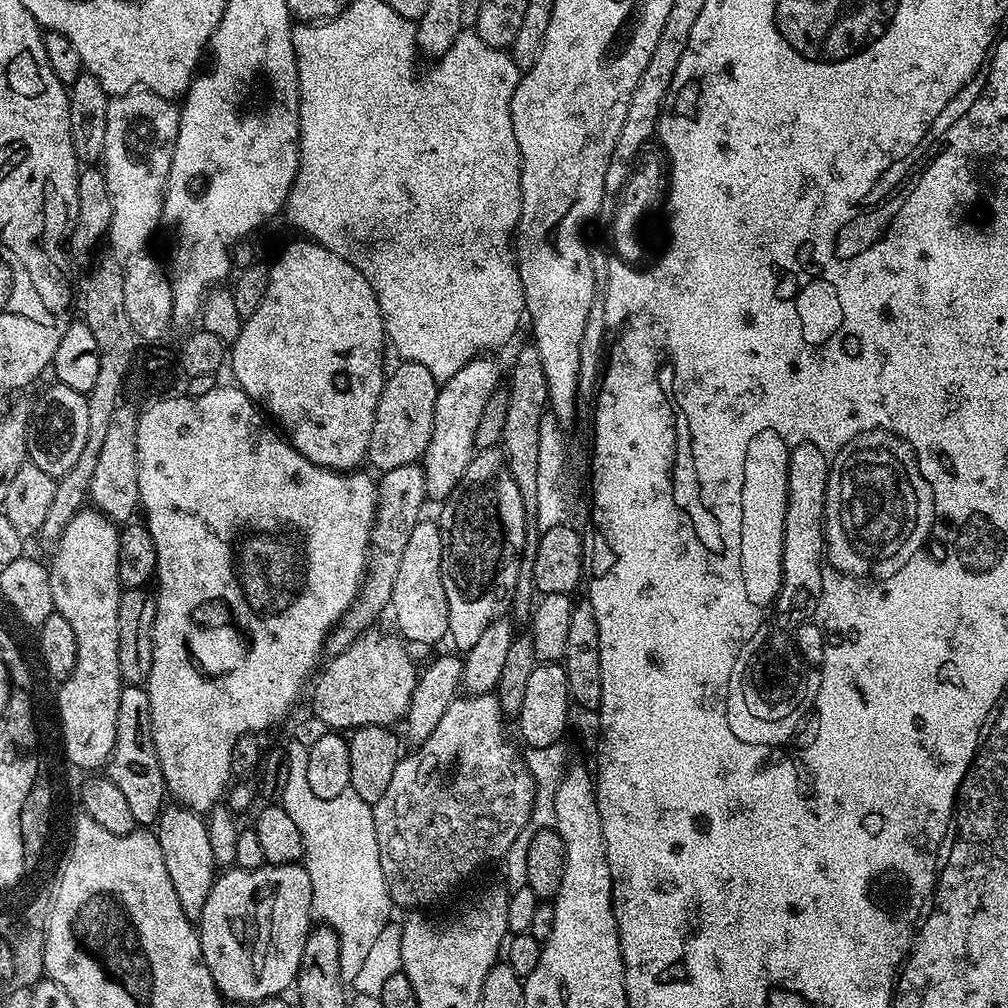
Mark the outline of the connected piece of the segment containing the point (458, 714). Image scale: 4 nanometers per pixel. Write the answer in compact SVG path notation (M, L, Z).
M492 692L461 695L452 701L446 714L442 714L442 718L430 738L415 745L409 756L408 753L401 755L398 766L394 766L394 775L390 778L390 786L386 786L386 794L382 794L382 798L378 798L378 802L372 805L372 813L374 814L374 834L378 838L378 858L382 862L382 874L388 883L388 893L392 903L397 909L424 910L427 909L424 908L427 904L438 903L443 896L450 895L471 872L478 871L483 864L488 864L491 860L503 861L510 846L514 846L514 838L518 838L518 834L526 826L534 806L536 787L521 749L518 750L512 745L512 740L508 737L508 728L504 723L506 723L506 717L500 700Z

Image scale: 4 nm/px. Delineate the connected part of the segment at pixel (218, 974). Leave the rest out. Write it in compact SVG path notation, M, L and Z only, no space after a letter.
M265 863L263 868L254 868L240 874L237 880L224 880L218 878L210 886L210 894L206 897L206 906L202 906L200 911L200 919L198 921L198 931L200 934L200 959L204 965L210 970L210 974L214 978L216 988L220 991L221 997L225 1001L237 1000L244 1006L250 1006L259 1000L270 1000L280 998L285 995L284 991L291 989L296 983L296 975L300 969L302 962L302 950L306 946L306 938L310 929L314 924L314 913L312 910L312 882L310 874L303 863L294 864L269 864Z

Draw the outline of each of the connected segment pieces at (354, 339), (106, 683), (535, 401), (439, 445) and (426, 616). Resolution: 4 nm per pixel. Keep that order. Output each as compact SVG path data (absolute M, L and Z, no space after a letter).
M296 239L300 240L286 245L281 250L280 257L274 262L271 261L268 270L268 289L266 290L266 298L262 298L262 306L258 306L258 310L254 310L254 314L246 317L241 323L238 338L231 341L230 364L232 360L232 372L236 375L235 383L239 388L279 425L288 443L295 446L307 460L323 468L334 468L337 472L356 470L365 463L368 455L370 430L374 430L374 414L378 410L378 398L382 394L386 379L386 367L384 368L386 333L384 319L380 313L380 299L377 298L376 291L372 289L370 282L366 282L363 274L354 266L350 266L350 262L346 262L346 258L326 250L314 240Z
M91 506L81 508L70 518L66 530L62 530L59 540L54 545L56 553L47 565L50 589L53 594L53 606L74 630L76 643L76 664L72 680L64 687L64 696L60 696L60 708L64 708L64 733L66 738L62 746L70 750L76 770L100 770L108 763L114 750L118 734L118 698L122 687L118 666L119 598L122 591L118 574L118 546L120 528L107 516Z
M528 342L528 345L517 354L516 361L512 364L512 377L509 380L507 377L506 380L506 395L508 405L502 451L514 482L518 482L518 490L522 490L522 502L526 510L524 543L535 546L541 534L536 517L538 514L538 430L542 418L549 411L546 373L542 370L542 358L538 358L535 343Z
M487 355L466 362L454 378L443 381L438 387L438 398L434 402L434 430L430 434L430 446L426 446L422 457L425 474L425 490L432 500L447 500L448 495L462 482L466 466L470 466L474 455L475 434L482 412L502 384L500 368Z
M420 519L406 541L406 550L398 566L398 578L394 578L391 612L396 623L395 631L409 645L436 644L448 636L450 610L446 590L442 590L442 534L435 519Z

